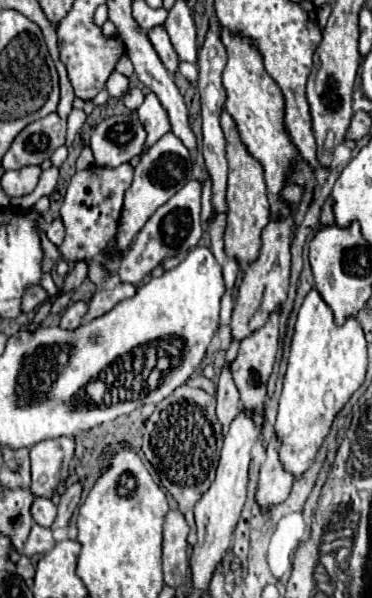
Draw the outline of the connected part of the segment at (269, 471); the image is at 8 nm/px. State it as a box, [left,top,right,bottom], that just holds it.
[257,438,295,508]

